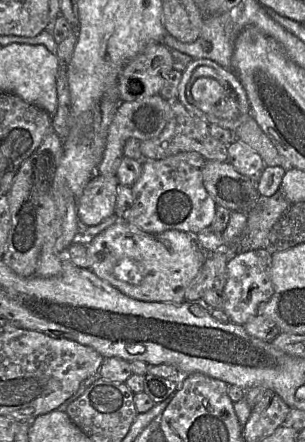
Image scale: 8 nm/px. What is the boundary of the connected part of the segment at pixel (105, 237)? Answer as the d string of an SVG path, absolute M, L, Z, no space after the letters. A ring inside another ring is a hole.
M119 220L86 242L89 269L100 279L108 282L123 294L146 302L182 303L185 291L204 264L197 239L180 230L148 233Z

